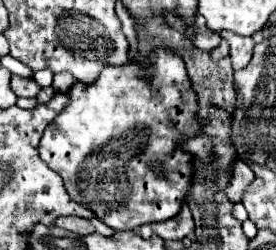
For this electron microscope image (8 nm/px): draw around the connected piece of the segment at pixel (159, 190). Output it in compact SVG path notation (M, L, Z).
M157 49L151 55L149 69L141 69L135 63L105 67L93 85L75 83L69 97L69 105L45 129L39 143L39 155L63 177L71 199L91 207L91 211L115 231L133 231L145 223L175 217L187 195L193 171L191 155L181 149L181 143L187 137L195 137L201 129L193 117L197 113L197 101L183 59L167 49Z

